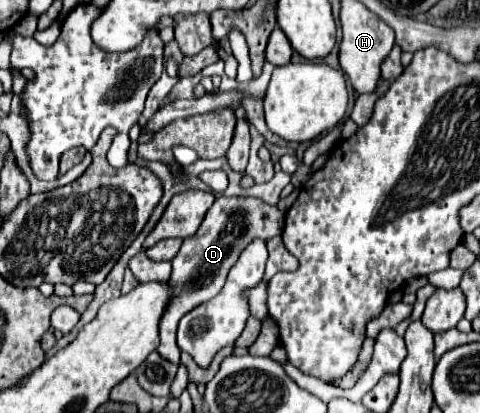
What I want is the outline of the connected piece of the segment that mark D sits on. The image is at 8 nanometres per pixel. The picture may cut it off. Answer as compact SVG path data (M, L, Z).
M219 196L215 204L209 208L203 224L199 226L197 234L191 238L185 238L177 258L173 258L173 272L169 286L173 290L167 306L165 306L165 318L159 322L159 336L161 344L157 352L173 362L179 364L179 346L175 342L175 332L177 332L177 318L167 318L167 316L185 316L189 310L199 306L201 302L207 302L215 298L225 280L229 270L235 266L239 254L257 238L269 240L283 230L283 218L285 214L277 208L271 206L259 198L249 198L249 196Z

